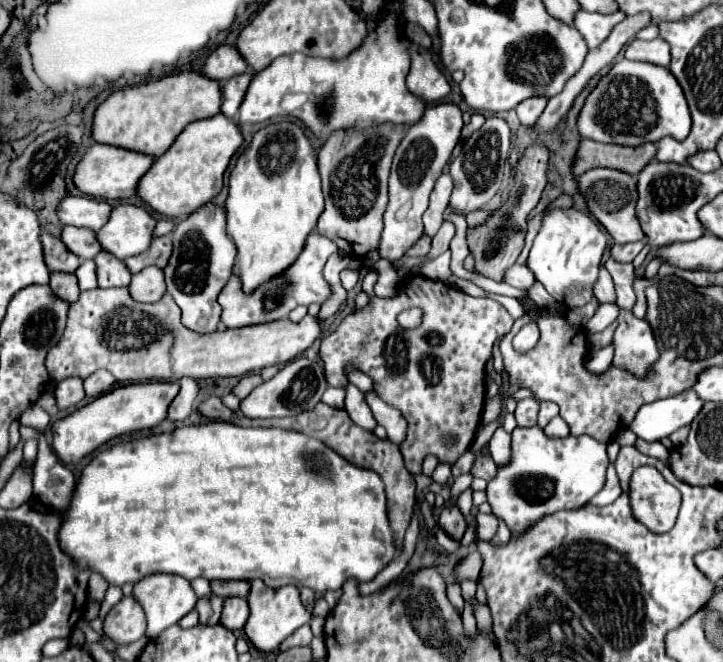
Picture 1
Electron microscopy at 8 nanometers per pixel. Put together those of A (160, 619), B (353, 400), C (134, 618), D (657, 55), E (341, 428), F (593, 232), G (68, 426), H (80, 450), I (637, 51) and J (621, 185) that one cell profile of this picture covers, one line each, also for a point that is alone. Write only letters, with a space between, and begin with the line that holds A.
A
B
C
D I
E
F
G H
J

